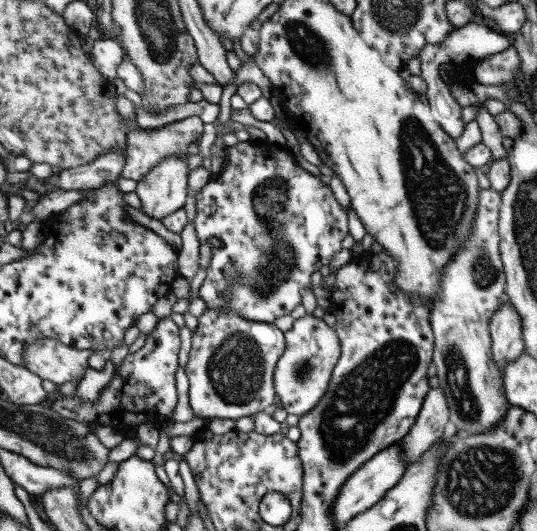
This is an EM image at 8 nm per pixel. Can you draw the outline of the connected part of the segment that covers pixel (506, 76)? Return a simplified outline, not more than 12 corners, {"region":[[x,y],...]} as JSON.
{"region":[[513,47],[482,59],[473,78],[485,85],[507,84],[519,56]]}

